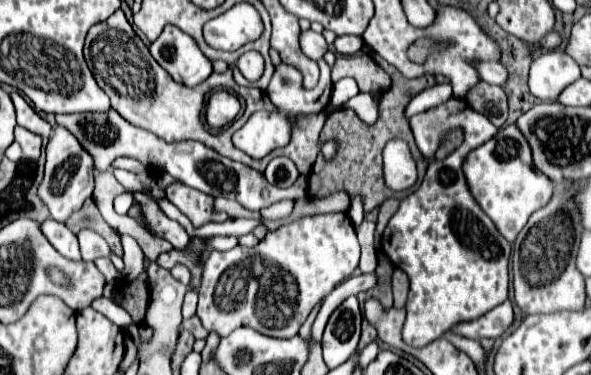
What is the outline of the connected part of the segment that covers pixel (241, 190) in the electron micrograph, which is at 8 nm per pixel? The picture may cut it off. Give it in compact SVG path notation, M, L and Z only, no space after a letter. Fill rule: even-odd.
M109 111L109 115L99 113L77 113L77 115L57 115L57 125L69 129L87 151L91 151L95 159L97 171L107 171L111 161L117 157L133 157L141 161L149 171L157 171L159 167L163 173L173 175L177 181L181 181L187 187L193 187L197 191L203 191L213 197L225 197L241 203L249 211L261 211L279 199L297 199L307 196L307 177L300 176L300 185L295 182L292 186L283 188L277 185L267 185L267 179L263 173L231 161L223 155L219 155L215 149L207 147L201 141L179 141L179 143L163 143L163 139L151 135L145 129L139 129L131 123L127 123L117 111ZM300 187L300 191L299 191Z

